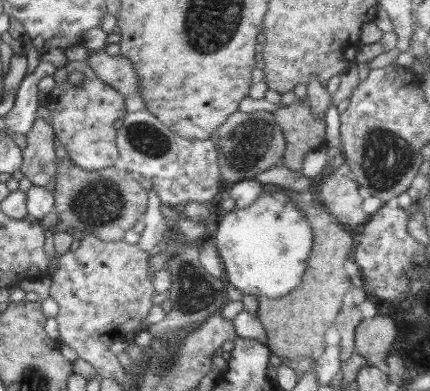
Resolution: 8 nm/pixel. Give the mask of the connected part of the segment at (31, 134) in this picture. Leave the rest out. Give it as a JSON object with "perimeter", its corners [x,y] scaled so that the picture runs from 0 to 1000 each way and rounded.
{"perimeter":[[[95,297],[81,304],[60,343],[63,373],[51,384],[49,440],[77,473],[121,488],[128,476],[137,407],[128,396],[123,355],[130,338]]]}

